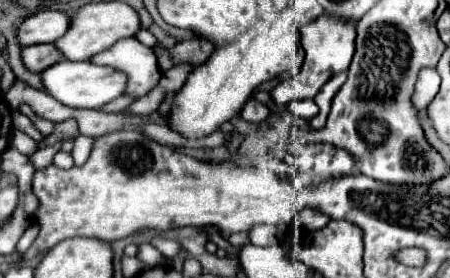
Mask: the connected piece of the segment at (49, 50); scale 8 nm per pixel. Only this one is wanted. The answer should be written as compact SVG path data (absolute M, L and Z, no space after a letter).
M35 44L35 46L27 46L23 50L23 62L29 70L33 72L43 72L45 68L57 64L59 60L63 60L63 54L59 54L55 50L57 46L53 44Z

